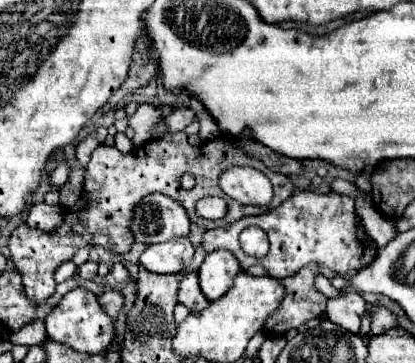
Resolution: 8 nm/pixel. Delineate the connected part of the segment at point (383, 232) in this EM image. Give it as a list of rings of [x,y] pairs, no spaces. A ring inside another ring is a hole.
[[[356,200],[356,206],[358,206],[358,214],[360,214],[364,230],[378,244],[378,248],[382,248],[382,244],[388,244],[392,238],[398,236],[394,222],[378,214],[378,210],[372,208],[371,201]]]

